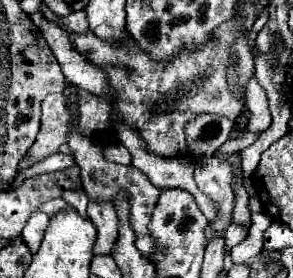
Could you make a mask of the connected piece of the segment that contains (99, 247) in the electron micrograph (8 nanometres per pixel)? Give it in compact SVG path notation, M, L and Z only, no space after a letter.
M89 201L87 207L89 217L97 225L97 243L95 243L95 255L109 253L115 239L117 239L117 215L111 201Z

